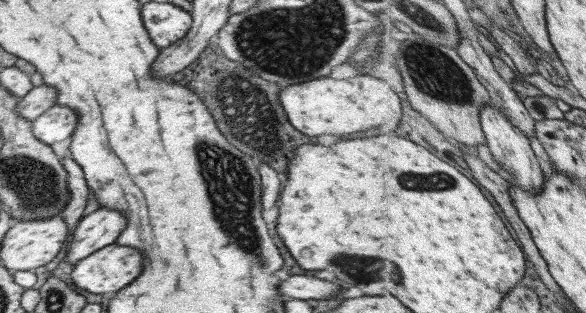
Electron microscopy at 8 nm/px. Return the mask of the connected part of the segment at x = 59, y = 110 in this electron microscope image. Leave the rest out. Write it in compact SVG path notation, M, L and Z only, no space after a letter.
M54 103L32 121L31 131L37 141L50 146L71 136L77 123L78 115L73 108Z

